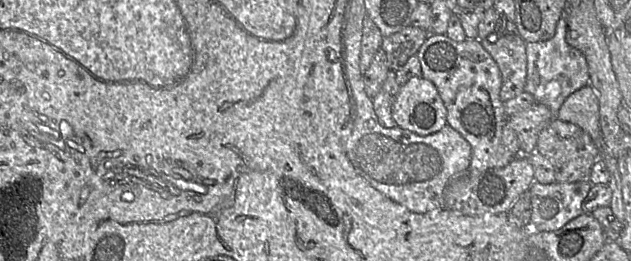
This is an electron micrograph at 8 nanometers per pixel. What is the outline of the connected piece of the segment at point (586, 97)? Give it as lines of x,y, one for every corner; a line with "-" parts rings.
586,85
570,94
556,112
555,117
558,120
576,124
582,130
587,132
594,142
600,147
602,156
602,136
599,124
599,101
595,90
590,85

